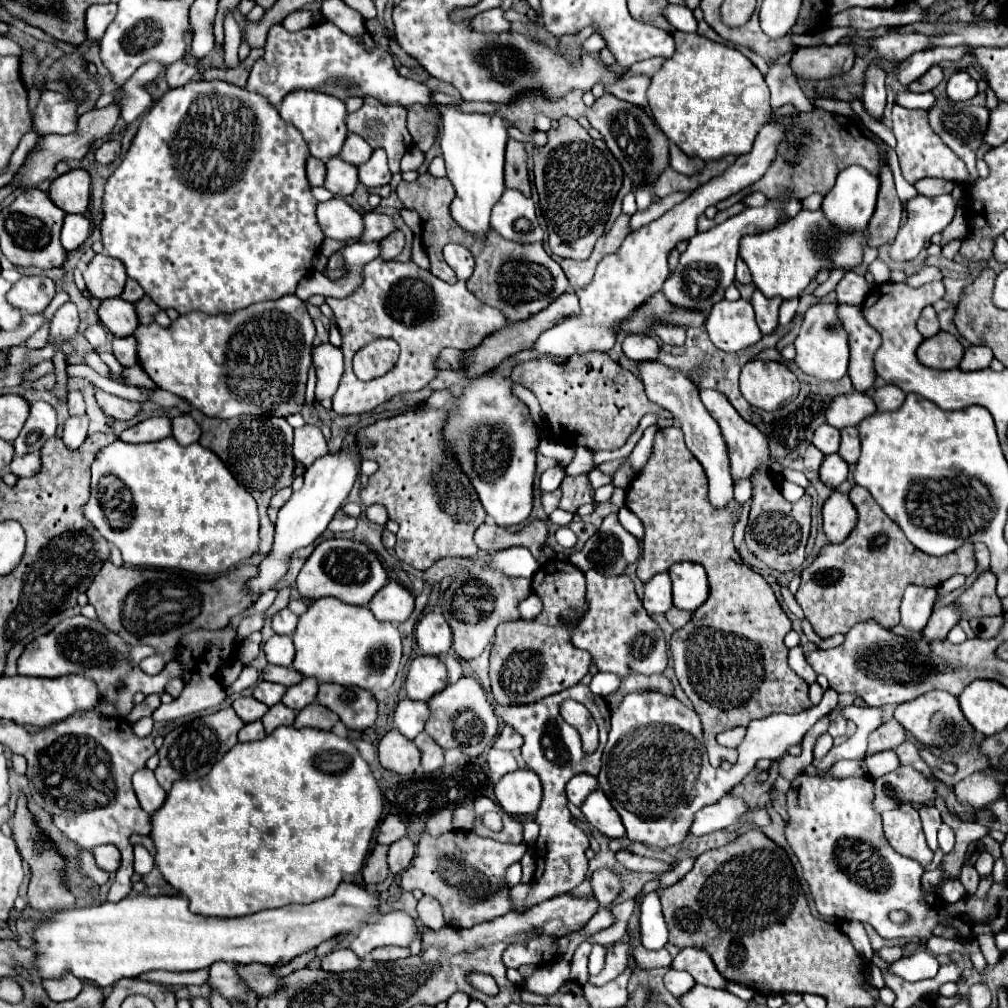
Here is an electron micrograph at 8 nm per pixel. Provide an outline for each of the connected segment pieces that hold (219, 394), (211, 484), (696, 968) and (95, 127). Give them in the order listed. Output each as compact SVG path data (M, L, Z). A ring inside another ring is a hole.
M297 295L255 303L231 315L187 313L169 327L161 327L153 321L149 325L139 325L135 331L139 365L155 381L155 385L187 399L207 417L219 419L231 419L239 415L287 417L299 413L305 403L305 383L307 369L311 365L313 337L315 325L307 313L307 307Z
M173 437L155 443L141 443L141 445L123 443L121 439L117 439L105 449L101 449L91 465L91 497L83 507L83 515L109 543L113 543L121 551L125 565L133 565L133 567L165 567L165 569L183 569L197 575L217 575L231 569L239 561L255 555L259 547L259 519L257 519L255 499L233 479L233 475L227 471L223 461L213 451L207 451L199 443L183 447Z
M681 949L679 955L673 959L671 967L681 969L681 971L689 971L699 985L713 987L713 989L725 987L725 979L715 969L715 963L709 957L709 953L703 949Z
M109 105L109 107L103 107L103 109L93 109L93 111L87 111L79 117L79 123L77 123L77 129L69 135L49 135L47 139L41 139L39 141L39 147L35 151L29 153L25 165L19 169L17 177L23 181L23 185L37 185L45 179L49 179L49 175L53 173L55 165L59 161L65 161L65 159L83 159L89 151L89 147L107 137L111 133L111 129L115 127L119 119L119 107L117 105Z

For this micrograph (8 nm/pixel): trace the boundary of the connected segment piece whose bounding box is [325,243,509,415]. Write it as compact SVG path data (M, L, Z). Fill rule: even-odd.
M447 245L443 249L447 265L455 271L459 281L455 285L443 283L433 273L423 271L413 261L385 261L381 257L363 267L363 283L347 297L327 297L325 303L333 309L339 333L343 337L341 351L345 355L345 373L339 389L331 397L337 415L369 413L399 393L423 389L435 375L435 359L445 347L475 347L483 335L509 325L501 311L481 303L465 287L465 277L473 273L473 255L463 245ZM391 337L399 343L401 353L397 365L383 377L359 381L351 369L351 359L363 345L373 339Z

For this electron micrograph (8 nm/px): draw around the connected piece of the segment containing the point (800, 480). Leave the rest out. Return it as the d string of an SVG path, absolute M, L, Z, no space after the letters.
M785 469L785 473L783 473L783 477L787 479L787 481L793 481L793 483L797 483L797 485L801 485L803 489L807 489L811 483L809 483L809 479L805 477L805 473L801 473L801 471L791 471L791 469Z

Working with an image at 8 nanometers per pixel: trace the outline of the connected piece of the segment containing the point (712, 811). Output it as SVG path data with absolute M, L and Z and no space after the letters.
M725 795L719 803L703 807L695 813L689 835L707 835L713 833L717 829L725 829L725 827L733 827L739 823L739 819L745 815L747 805L743 803L741 797L733 797L733 795Z

